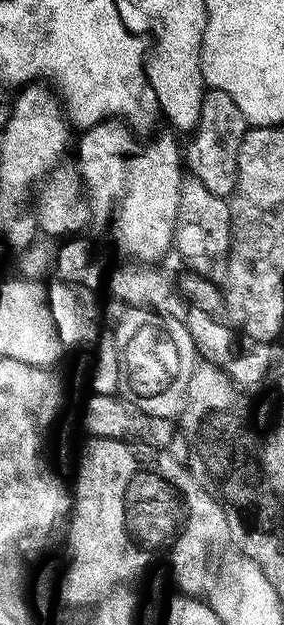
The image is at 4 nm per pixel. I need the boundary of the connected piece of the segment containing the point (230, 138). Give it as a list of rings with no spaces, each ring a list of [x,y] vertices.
[[[207,89],[203,94],[201,115],[193,130],[192,139],[185,145],[185,165],[190,176],[201,179],[209,191],[230,198],[235,191],[237,179],[237,155],[241,147],[241,139],[249,126],[245,115],[237,107],[237,103],[225,91]]]

